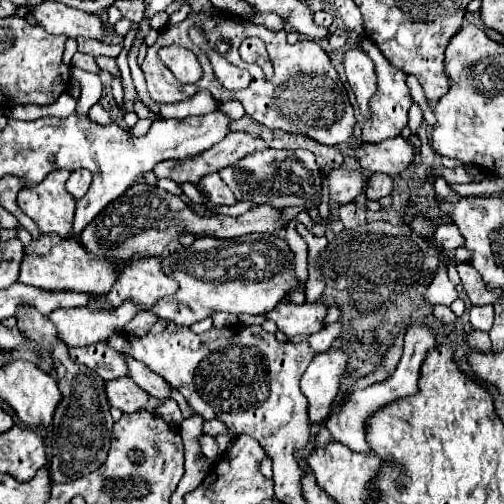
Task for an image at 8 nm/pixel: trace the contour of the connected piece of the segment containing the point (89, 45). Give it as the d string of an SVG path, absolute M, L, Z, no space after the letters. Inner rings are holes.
M78 38L78 50L84 54L90 54L94 58L98 56L112 56L116 58L123 48L123 43L117 45L108 45L98 42L98 40L88 40L88 38Z

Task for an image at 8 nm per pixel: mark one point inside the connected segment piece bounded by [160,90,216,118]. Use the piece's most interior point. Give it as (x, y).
(203, 103)

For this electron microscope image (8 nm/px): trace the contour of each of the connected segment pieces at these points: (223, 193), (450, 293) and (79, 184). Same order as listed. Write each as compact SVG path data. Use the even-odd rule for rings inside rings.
M214 172L214 174L206 174L200 178L198 182L198 190L202 190L202 194L206 194L206 200L212 204L234 204L236 198L230 192L230 188L222 182L222 178Z
M440 266L438 274L434 274L434 282L430 282L430 286L426 288L426 300L430 306L436 306L436 304L450 304L456 298L458 298L456 286L450 282L446 268Z
M74 170L70 174L70 180L66 182L66 190L78 200L86 194L86 190L90 188L90 182L92 182L92 174L88 170Z

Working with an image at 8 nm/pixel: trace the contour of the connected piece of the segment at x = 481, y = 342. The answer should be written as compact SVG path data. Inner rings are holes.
M472 332L472 334L468 336L468 346L470 346L470 348L476 348L476 350L492 352L492 350L490 350L490 338L488 338L488 334L484 334L484 332Z

